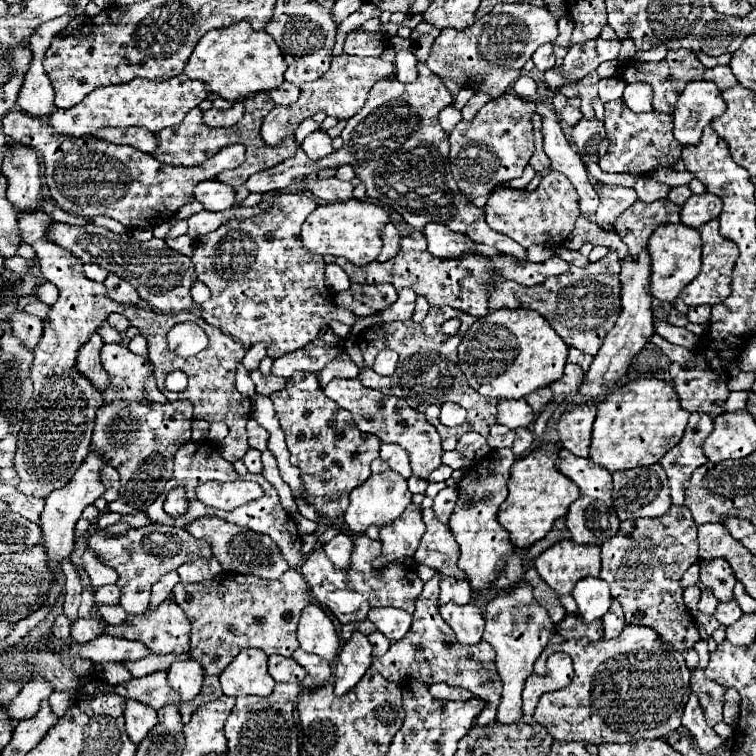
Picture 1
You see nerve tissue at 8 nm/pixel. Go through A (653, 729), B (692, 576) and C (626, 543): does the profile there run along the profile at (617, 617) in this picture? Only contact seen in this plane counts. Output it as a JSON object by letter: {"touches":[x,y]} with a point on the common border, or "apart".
{"A":{"touches":[615,636]},"B":"apart","C":{"touches":[622,608]}}

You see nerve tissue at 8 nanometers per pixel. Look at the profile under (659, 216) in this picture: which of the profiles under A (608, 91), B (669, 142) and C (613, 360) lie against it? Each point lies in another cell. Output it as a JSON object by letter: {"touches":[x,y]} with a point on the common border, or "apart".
{"A":"apart","B":"apart","C":{"touches":[637,258]}}

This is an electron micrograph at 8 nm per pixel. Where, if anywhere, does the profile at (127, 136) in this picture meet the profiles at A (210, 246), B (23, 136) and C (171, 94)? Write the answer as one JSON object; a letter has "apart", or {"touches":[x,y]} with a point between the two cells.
{"A":"apart","B":{"touches":[106,140]},"C":{"touches":[122,128]}}

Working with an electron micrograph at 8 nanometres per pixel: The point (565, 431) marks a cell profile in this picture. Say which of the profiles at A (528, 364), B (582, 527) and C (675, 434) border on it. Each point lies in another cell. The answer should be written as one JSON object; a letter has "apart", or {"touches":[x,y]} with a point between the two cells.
{"A":"apart","B":{"touches":[572,452]},"C":{"touches":[591,430]}}

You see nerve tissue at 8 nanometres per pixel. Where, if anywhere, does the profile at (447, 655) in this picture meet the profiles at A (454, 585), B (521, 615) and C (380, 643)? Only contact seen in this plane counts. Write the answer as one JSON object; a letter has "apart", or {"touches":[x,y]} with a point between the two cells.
{"A":{"touches":[439,589]},"B":{"touches":[498,674]},"C":{"touches":[385,652]}}

